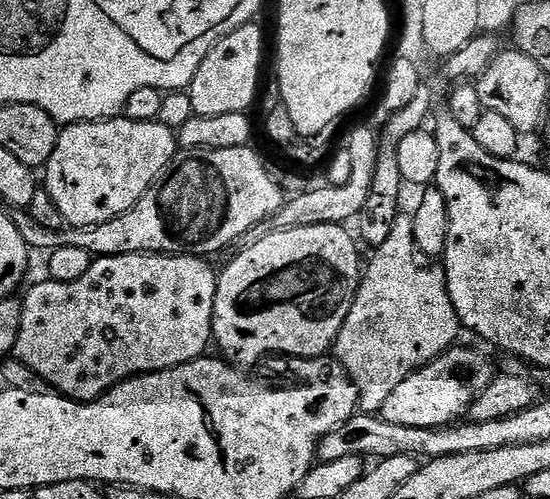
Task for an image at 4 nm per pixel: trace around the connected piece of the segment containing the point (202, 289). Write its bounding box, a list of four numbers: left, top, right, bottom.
[17,248,218,378]

